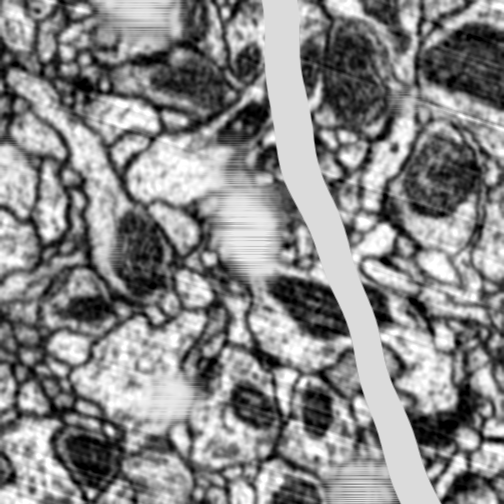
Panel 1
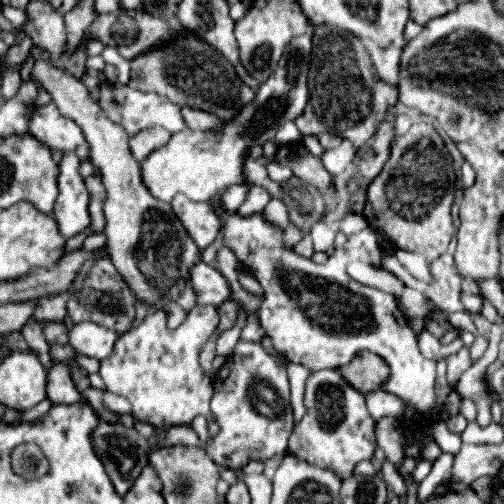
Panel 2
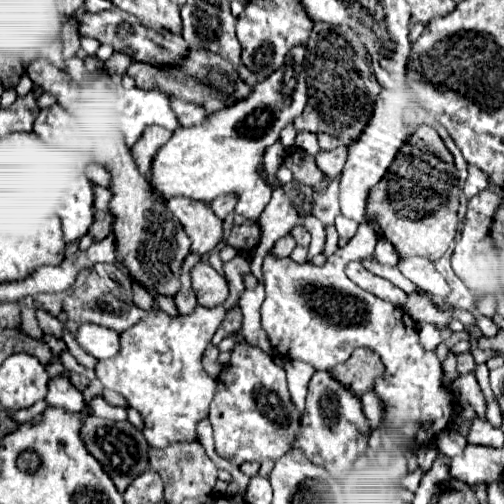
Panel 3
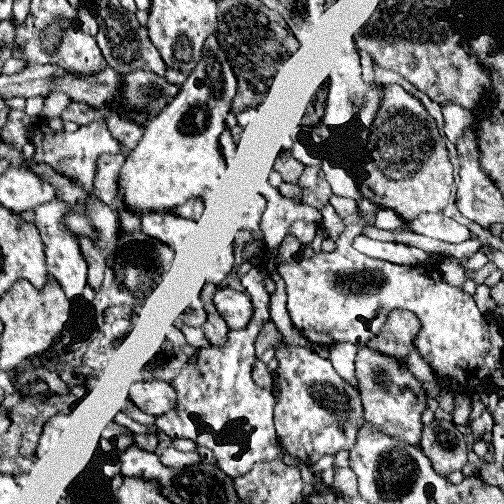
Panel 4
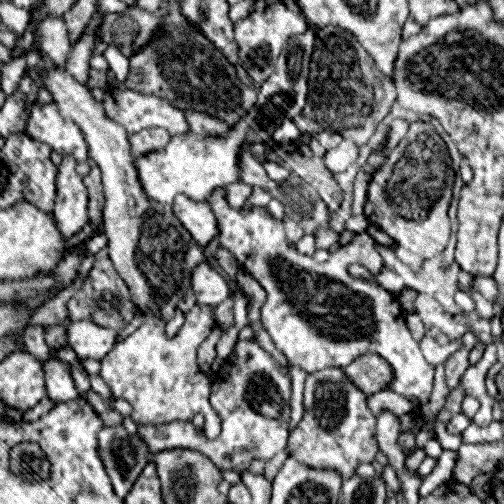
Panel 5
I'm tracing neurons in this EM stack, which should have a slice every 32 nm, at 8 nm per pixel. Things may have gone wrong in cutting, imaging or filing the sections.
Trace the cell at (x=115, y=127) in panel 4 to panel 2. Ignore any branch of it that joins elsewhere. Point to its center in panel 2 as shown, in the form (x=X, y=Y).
(x=195, y=119)

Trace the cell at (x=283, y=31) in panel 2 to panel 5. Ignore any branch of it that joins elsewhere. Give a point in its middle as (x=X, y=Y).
(x=276, y=18)

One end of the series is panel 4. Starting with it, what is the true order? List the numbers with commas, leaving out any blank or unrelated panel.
4, 3, 1, 2, 5

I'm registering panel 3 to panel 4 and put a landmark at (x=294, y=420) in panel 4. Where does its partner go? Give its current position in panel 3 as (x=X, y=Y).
(x=230, y=416)

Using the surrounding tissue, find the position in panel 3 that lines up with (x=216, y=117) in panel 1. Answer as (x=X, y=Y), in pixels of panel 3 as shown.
(x=232, y=113)

